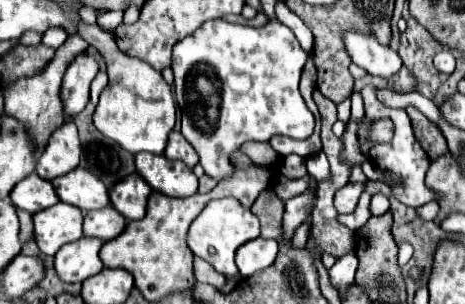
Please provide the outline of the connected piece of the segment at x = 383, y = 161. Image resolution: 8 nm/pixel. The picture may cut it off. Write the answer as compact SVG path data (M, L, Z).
M371 85L363 87L361 89L361 95L363 95L363 101L365 101L365 117L367 119L383 119L383 117L391 117L391 121L395 123L395 137L391 143L379 143L375 145L371 151L369 151L369 159L383 171L389 171L393 175L397 175L401 179L401 185L407 189L407 191L415 191L413 195L395 195L395 199L407 207L421 207L429 201L435 201L437 195L433 191L429 191L425 187L425 171L429 169L429 157L427 153L423 151L423 147L417 143L415 139L415 149L413 149L413 127L411 127L411 119L409 115L403 111L403 109L391 109L391 107L385 107L383 103L377 101L375 97L375 89Z

